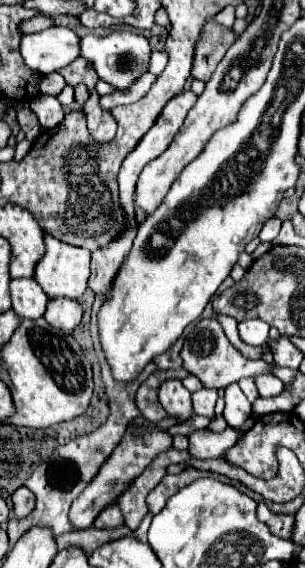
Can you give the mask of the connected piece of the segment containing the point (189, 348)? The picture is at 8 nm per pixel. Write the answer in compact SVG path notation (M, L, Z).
M202 319L198 325L194 325L194 329L188 333L188 337L184 341L180 355L184 361L184 369L188 369L192 375L200 377L200 381L206 389L225 389L242 378L256 377L258 373L272 373L272 369L274 369L274 363L266 363L262 359L248 361L246 357L242 357L232 347L232 343L226 339L226 335L222 333L222 325L218 325L218 321L214 321L214 319Z

